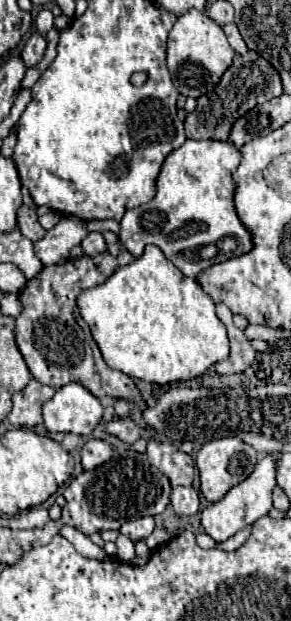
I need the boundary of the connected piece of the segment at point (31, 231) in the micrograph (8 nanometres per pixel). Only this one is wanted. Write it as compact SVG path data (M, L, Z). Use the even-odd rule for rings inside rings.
M23 205L17 213L17 223L19 223L19 231L29 237L31 241L39 241L45 237L45 229L39 225L37 221L37 213L33 209L29 209L27 205Z

